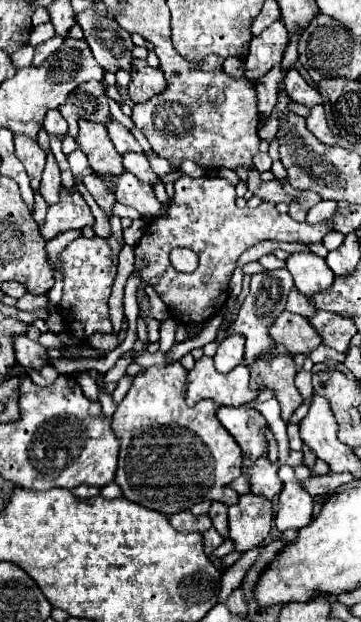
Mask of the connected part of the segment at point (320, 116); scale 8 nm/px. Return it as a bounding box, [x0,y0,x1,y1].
[305,106,335,146]

